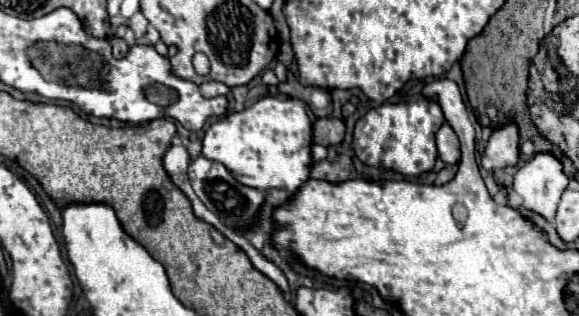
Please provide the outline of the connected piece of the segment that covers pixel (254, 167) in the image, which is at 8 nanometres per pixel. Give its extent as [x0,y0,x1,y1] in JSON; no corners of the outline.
[202,98,312,192]

